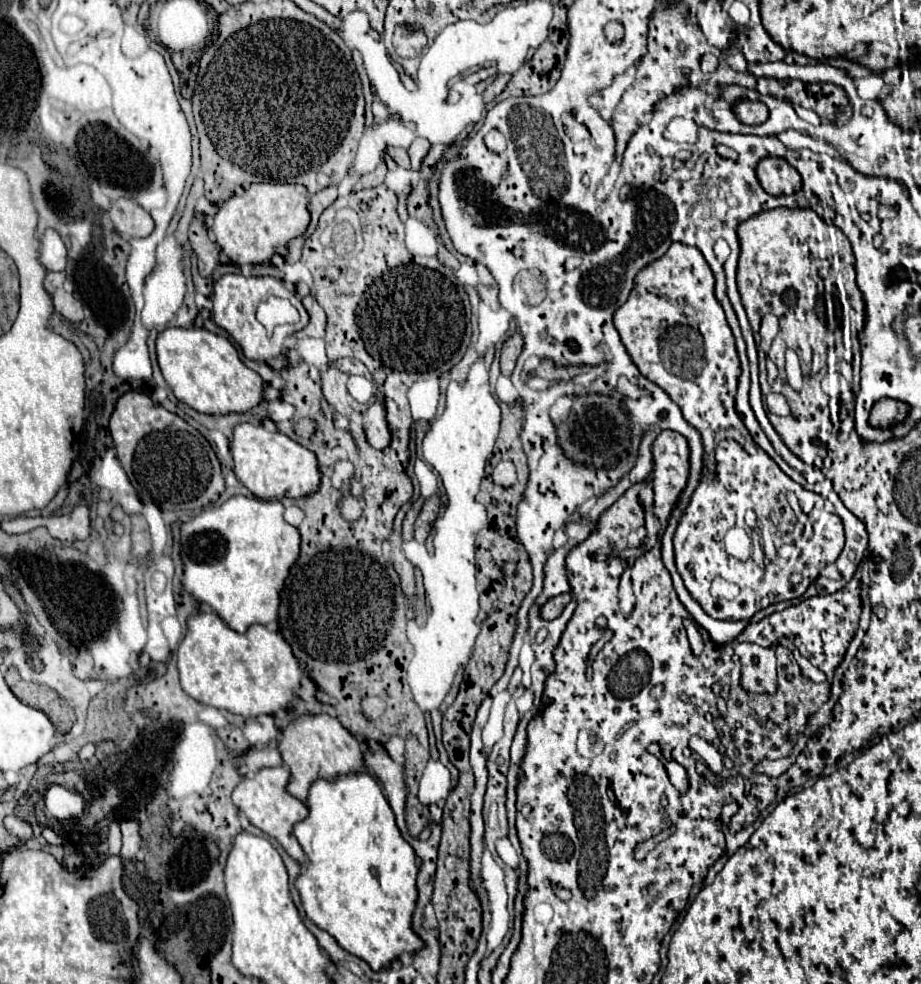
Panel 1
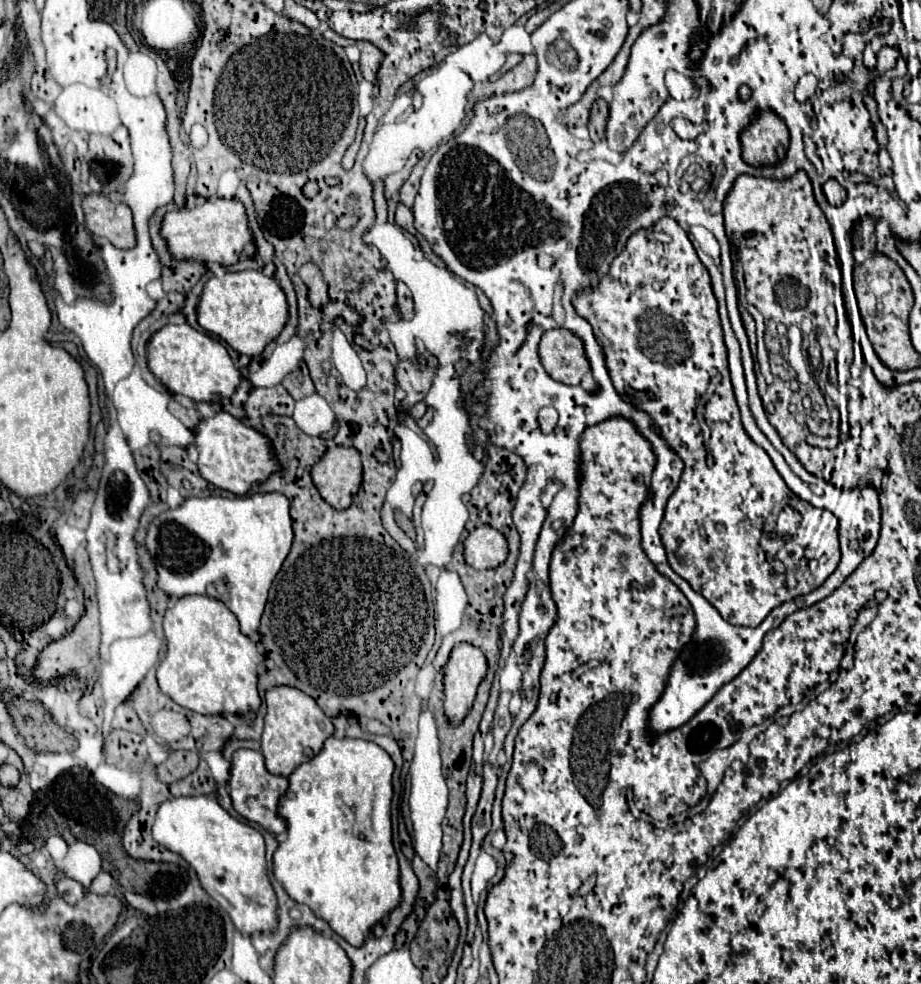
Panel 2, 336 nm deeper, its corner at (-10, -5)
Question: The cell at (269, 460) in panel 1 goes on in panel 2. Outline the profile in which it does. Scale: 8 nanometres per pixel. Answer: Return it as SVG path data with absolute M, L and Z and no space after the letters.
M219 412L213 418L203 418L193 432L195 446L199 450L197 466L203 478L221 490L243 496L255 484L265 482L273 472L283 470L277 454L273 452L271 440L255 428L245 426L239 418L231 416L229 412Z

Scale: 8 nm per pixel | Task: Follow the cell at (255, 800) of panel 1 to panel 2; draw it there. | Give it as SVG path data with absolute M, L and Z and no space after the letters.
M237 750L233 756L233 766L231 766L231 800L233 808L247 820L257 822L261 828L269 830L275 836L283 836L287 832L287 820L279 816L279 800L289 788L289 780L283 776L273 776L265 768L265 758L261 752L255 750Z

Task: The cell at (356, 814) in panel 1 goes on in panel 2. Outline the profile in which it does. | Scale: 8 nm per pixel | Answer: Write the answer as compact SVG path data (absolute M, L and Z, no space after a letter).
M333 736L313 760L289 776L289 792L279 802L279 814L289 822L289 830L273 856L275 878L293 900L307 904L353 946L361 946L367 934L401 902L399 862L391 834L393 770L393 760L375 742Z

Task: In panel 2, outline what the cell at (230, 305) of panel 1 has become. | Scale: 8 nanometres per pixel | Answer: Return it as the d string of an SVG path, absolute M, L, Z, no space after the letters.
M243 270L243 272L227 272L225 276L213 276L201 294L201 302L197 306L197 320L199 324L225 340L231 348L239 354L259 356L269 342L273 342L289 318L289 306L285 292L281 286L257 272L257 270Z

